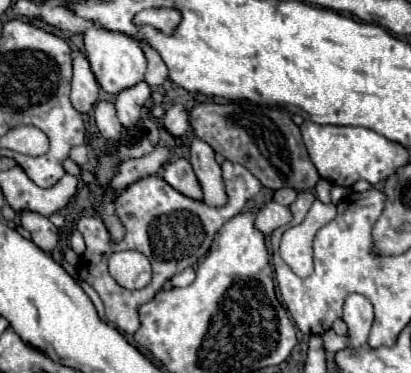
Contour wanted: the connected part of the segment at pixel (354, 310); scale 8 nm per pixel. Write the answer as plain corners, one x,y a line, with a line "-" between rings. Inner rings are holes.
349,294
343,308
343,322
349,328
349,348
357,350
365,346
369,330
375,318
373,304
361,294

